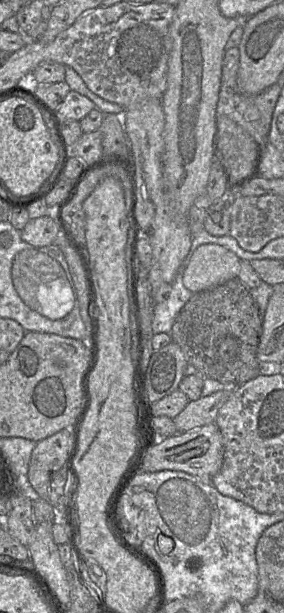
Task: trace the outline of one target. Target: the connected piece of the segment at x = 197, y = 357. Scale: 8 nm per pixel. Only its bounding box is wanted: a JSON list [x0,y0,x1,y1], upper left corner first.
[170,278,263,388]

